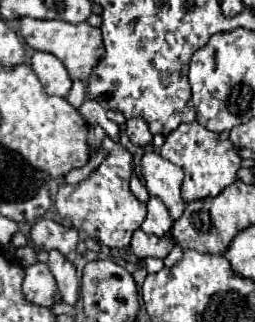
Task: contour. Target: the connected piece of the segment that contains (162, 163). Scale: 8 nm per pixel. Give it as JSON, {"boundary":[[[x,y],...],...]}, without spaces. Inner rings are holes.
{"boundary":[[[146,151],[142,161],[142,175],[146,179],[146,189],[152,197],[162,199],[162,203],[168,207],[170,217],[178,219],[186,207],[180,195],[182,185],[182,169],[178,169],[174,163],[162,159],[156,151]]]}

